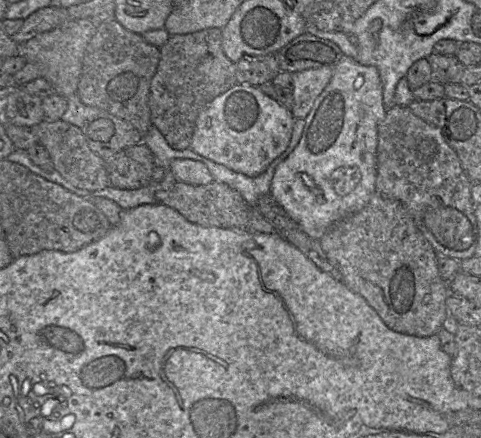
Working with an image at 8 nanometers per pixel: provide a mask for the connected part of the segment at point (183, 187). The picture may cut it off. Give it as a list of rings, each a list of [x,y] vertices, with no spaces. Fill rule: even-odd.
[[[176,182],[169,189],[155,194],[157,204],[178,211],[189,222],[203,227],[248,230],[249,205],[242,195],[227,184],[215,182],[207,185],[191,185]]]

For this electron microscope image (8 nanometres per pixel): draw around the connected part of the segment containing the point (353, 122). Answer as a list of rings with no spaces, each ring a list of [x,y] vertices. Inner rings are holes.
[[[343,56],[333,68],[331,80],[316,98],[305,118],[298,145],[278,165],[270,187],[272,197],[310,237],[320,240],[336,222],[364,208],[376,193],[378,127],[383,122],[386,111],[378,69]]]

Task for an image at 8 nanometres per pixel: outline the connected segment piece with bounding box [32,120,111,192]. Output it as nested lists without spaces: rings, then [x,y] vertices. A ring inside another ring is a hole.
[[[44,120],[32,128],[38,143],[48,151],[55,170],[72,185],[90,192],[111,186],[105,161],[89,148],[82,129],[62,120],[55,122]]]

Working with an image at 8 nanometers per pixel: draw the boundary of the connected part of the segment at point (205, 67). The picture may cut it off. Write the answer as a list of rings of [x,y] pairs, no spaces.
[[[208,28],[194,33],[170,35],[167,42],[160,47],[160,61],[150,85],[149,108],[152,125],[160,131],[171,148],[190,148],[196,119],[202,109],[236,84],[236,65],[223,52],[221,29]]]

